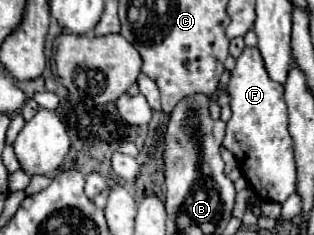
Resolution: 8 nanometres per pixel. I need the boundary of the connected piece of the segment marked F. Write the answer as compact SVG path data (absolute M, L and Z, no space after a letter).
M245 47L237 57L237 65L231 71L227 95L231 99L231 119L227 121L223 147L231 151L243 165L243 177L261 201L285 203L287 197L297 189L295 147L287 131L283 85L269 77L257 47Z

